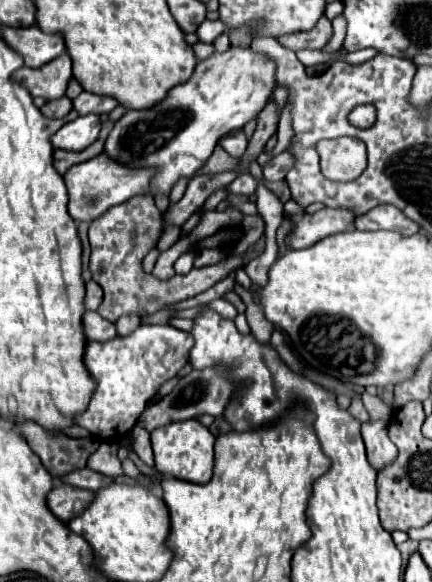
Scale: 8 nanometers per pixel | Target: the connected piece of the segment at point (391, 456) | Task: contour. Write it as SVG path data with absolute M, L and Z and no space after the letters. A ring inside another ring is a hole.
M385 420L373 422L373 424L365 422L361 426L361 434L363 434L365 448L367 448L367 458L377 472L383 470L383 466L387 466L389 462L393 462L397 458L397 448L387 436Z

